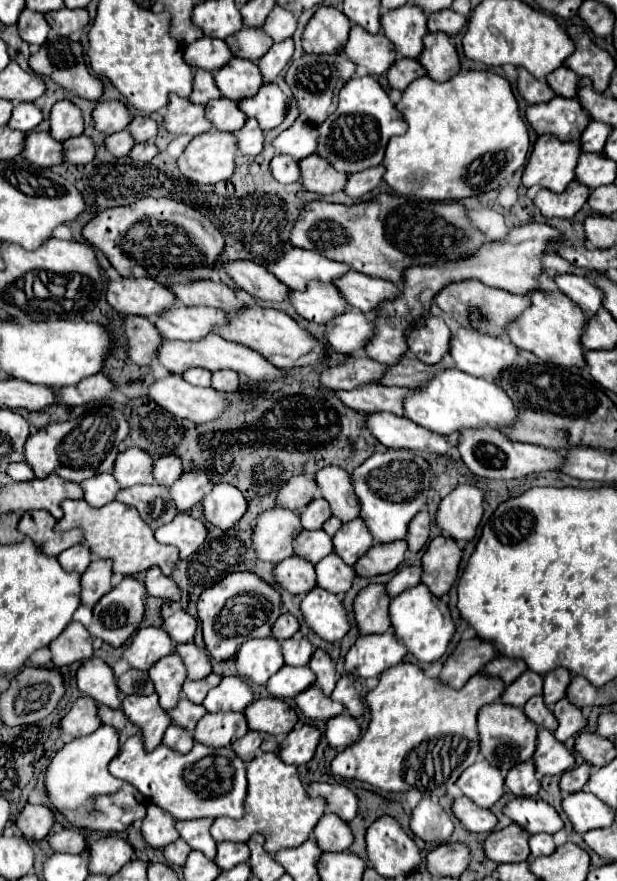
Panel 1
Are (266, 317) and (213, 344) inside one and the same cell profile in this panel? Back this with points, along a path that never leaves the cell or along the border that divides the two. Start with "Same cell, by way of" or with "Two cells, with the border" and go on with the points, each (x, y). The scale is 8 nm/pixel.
Two cells, with the border (212, 333), (219, 334), (225, 340), (230, 340), (255, 350), (255, 352), (261, 354), (271, 364), (285, 370)

